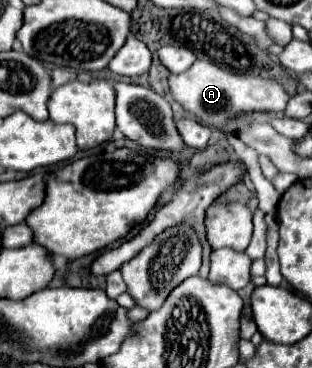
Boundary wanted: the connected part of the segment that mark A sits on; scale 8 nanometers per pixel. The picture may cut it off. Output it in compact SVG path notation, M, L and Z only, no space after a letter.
M195 60L187 72L171 74L169 90L175 102L179 102L197 120L205 122L211 130L225 130L227 122L239 114L283 112L289 100L289 94L275 80L259 80L253 76L233 74L205 60Z

